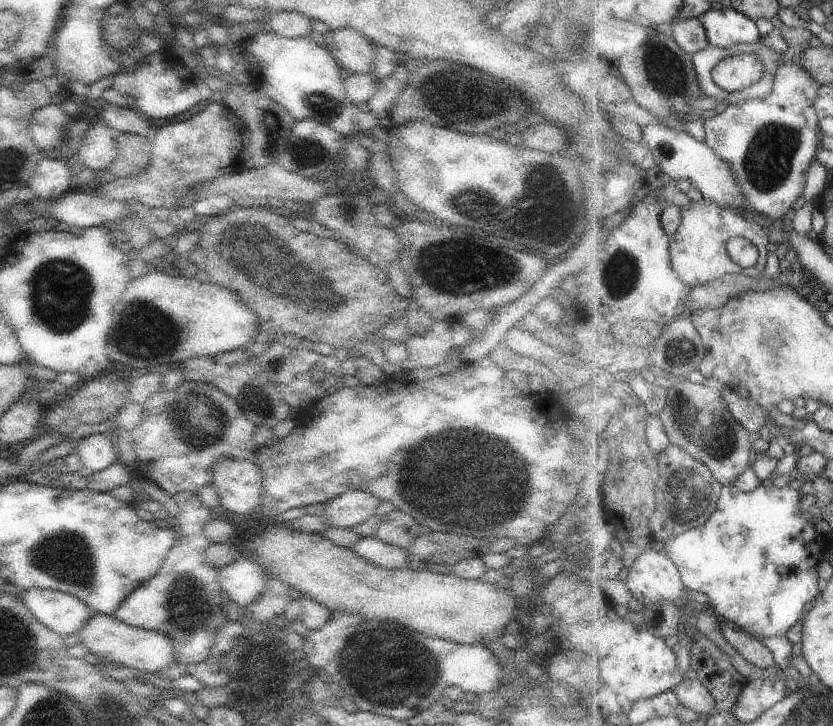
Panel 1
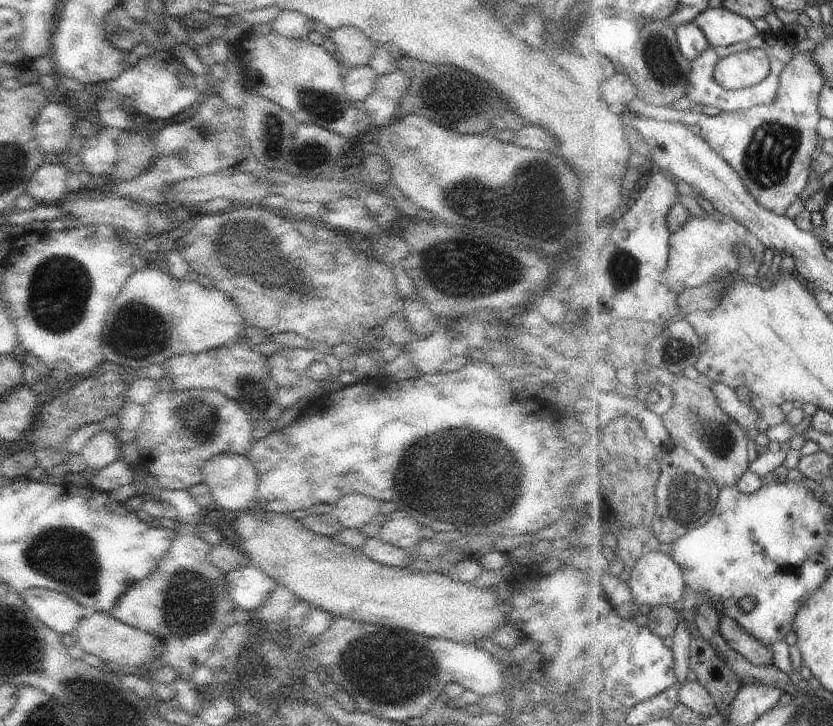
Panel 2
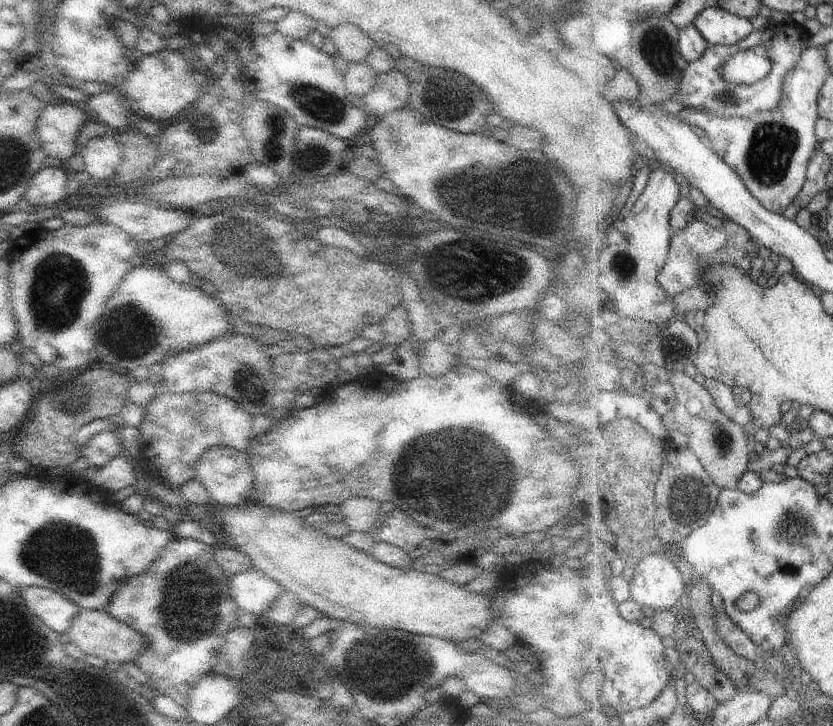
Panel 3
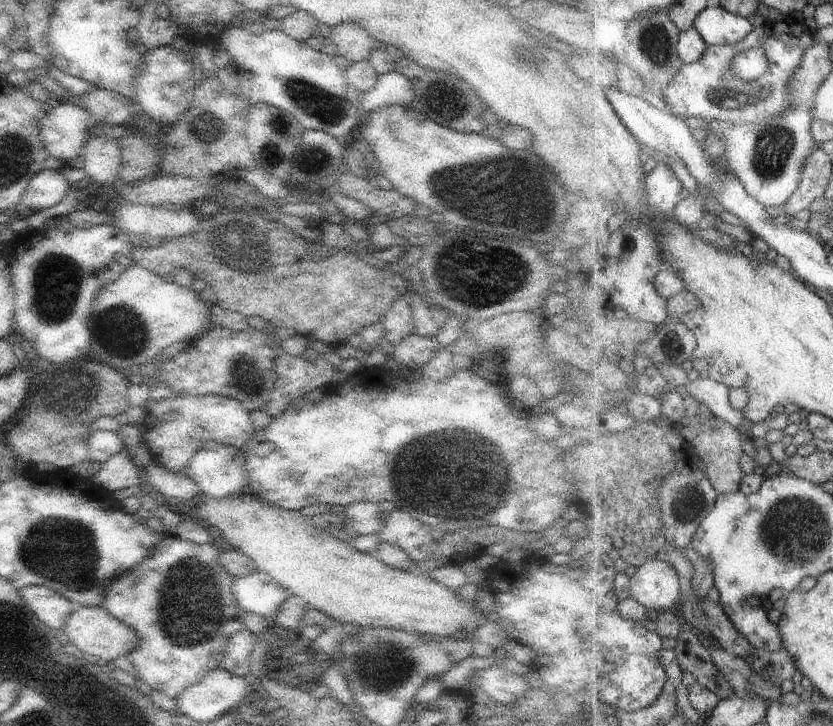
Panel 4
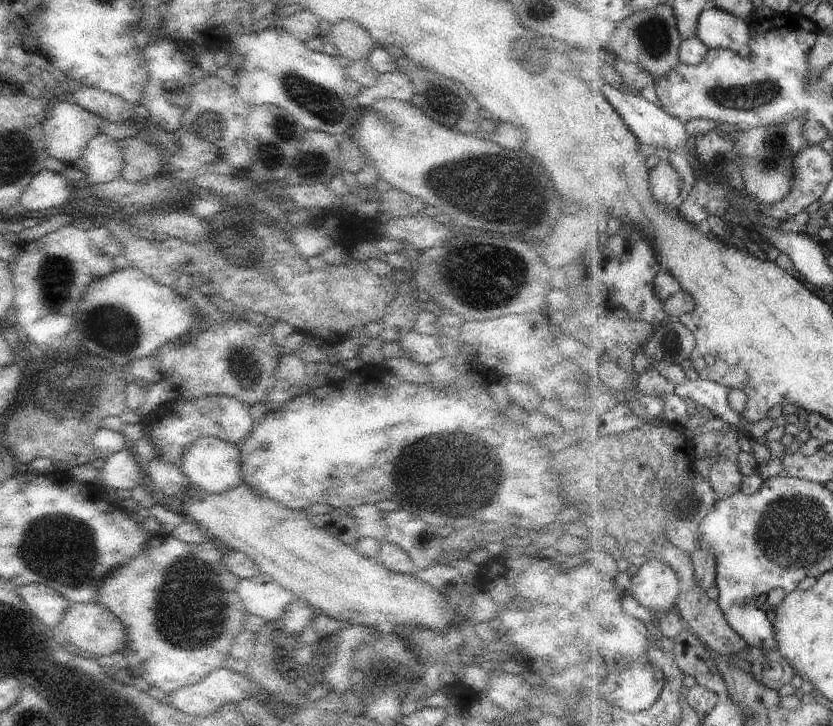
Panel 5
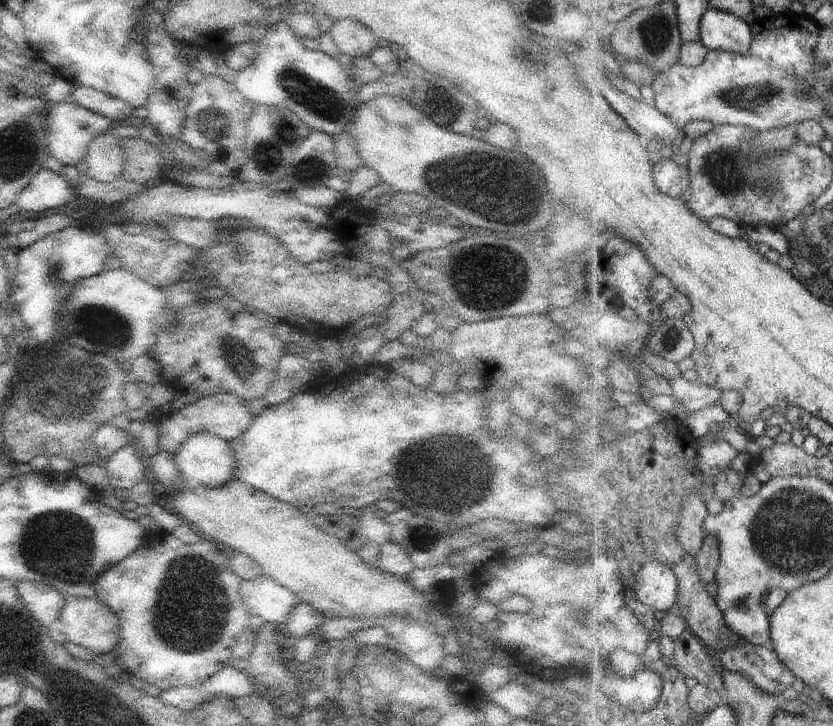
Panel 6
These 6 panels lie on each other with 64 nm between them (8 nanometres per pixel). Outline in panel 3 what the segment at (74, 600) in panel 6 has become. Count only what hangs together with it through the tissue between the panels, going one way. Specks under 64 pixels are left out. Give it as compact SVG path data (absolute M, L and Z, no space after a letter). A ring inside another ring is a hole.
M105 610L79 611L66 633L70 643L75 644L85 655L93 655L106 662L134 663L135 658L139 658L139 654L143 654L149 646L143 634L112 618Z

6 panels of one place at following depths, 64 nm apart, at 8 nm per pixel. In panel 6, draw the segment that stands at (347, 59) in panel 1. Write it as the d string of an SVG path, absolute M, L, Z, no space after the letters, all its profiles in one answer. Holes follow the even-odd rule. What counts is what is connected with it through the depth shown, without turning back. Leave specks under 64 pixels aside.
M344 18L333 22L327 34L338 51L350 55L351 58L368 56L377 47L378 38L355 19Z

